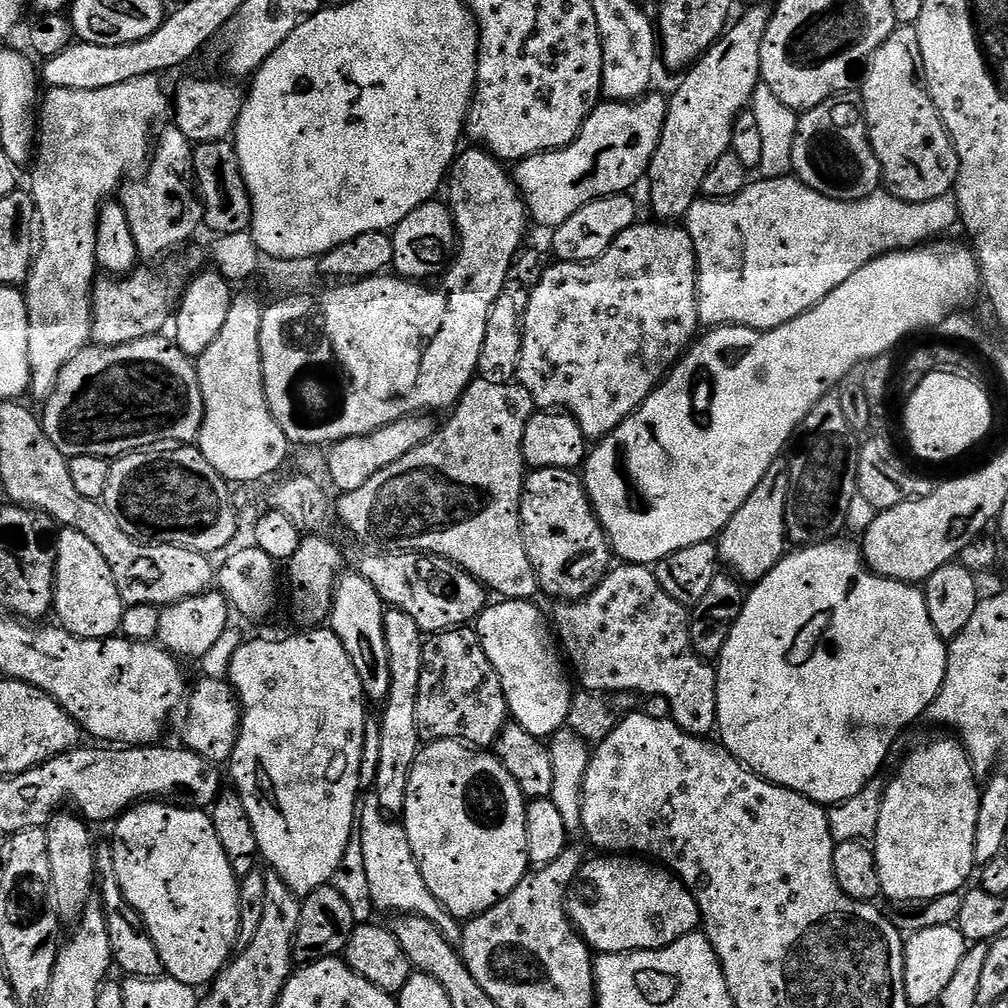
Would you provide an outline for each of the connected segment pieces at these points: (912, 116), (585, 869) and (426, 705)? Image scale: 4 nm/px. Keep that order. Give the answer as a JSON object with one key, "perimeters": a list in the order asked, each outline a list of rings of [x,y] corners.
{"perimeters":[[[[898,26],[890,34],[890,38],[886,38],[882,46],[878,46],[878,50],[870,57],[862,73],[864,121],[868,123],[868,137],[880,163],[883,183],[893,196],[906,202],[930,202],[930,198],[949,195],[955,189],[956,175],[960,172],[956,147],[948,139],[948,132],[944,129],[944,123],[941,122],[938,110],[928,94],[922,79],[923,70],[922,46],[918,46],[915,27]]],[[[628,854],[597,857],[581,863],[566,901],[569,920],[593,953],[653,952],[701,927],[698,902],[669,869]]],[[[465,626],[429,635],[422,650],[422,678],[418,678],[418,734],[421,741],[461,740],[477,750],[488,750],[495,745],[509,720],[502,682],[490,658],[486,658],[486,650],[482,650],[482,642],[475,631]]]]}

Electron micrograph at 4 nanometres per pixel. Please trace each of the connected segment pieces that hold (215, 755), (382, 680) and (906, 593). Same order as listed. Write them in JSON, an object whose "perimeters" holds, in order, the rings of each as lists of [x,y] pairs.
{"perimeters":[[[[208,676],[196,685],[191,685],[186,696],[188,713],[184,716],[184,725],[180,728],[183,747],[197,752],[211,764],[224,766],[234,754],[234,746],[240,737],[240,700],[236,697],[236,689],[227,679],[219,680],[216,676]]],[[[359,571],[341,575],[336,582],[336,590],[332,594],[332,614],[330,631],[346,646],[346,654],[350,654],[350,662],[354,662],[354,670],[358,670],[358,678],[362,678],[362,690],[369,701],[383,702],[390,694],[390,654],[386,650],[386,630],[384,629],[384,599],[374,590],[365,576]]],[[[837,538],[827,540],[824,544],[797,547],[792,550],[796,552],[789,551],[784,559],[778,562],[778,566],[774,566],[770,574],[766,574],[766,578],[756,581],[747,593],[742,614],[732,622],[726,646],[720,652],[715,665],[718,686],[716,726],[719,743],[755,776],[760,776],[779,788],[789,788],[821,806],[835,806],[846,802],[877,779],[876,775],[883,770],[896,739],[919,716],[923,717],[934,698],[938,698],[948,669],[948,644],[934,630],[934,622],[930,622],[930,610],[926,610],[923,591],[915,584],[903,584],[900,580],[877,576],[865,565],[863,551],[844,539]]]]}

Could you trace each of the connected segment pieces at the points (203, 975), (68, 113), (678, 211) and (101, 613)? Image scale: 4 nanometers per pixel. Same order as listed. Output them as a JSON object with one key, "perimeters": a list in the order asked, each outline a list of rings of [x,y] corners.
{"perimeters":[[[[140,802],[115,821],[116,833],[110,847],[116,881],[124,895],[124,904],[132,907],[143,931],[158,946],[164,971],[171,979],[194,989],[211,985],[220,971],[233,959],[240,938],[238,898],[240,882],[207,811],[177,806],[171,802]]],[[[159,75],[155,76],[143,76],[142,78],[130,78],[130,82],[122,82],[118,86],[106,86],[106,90],[66,90],[65,88],[48,88],[45,91],[45,96],[43,93],[42,103],[38,108],[38,139],[36,141],[36,151],[34,153],[34,163],[31,165],[30,171],[32,171],[32,188],[30,187],[30,195],[33,202],[36,204],[36,220],[38,221],[38,247],[34,252],[34,259],[32,261],[32,268],[28,272],[28,279],[26,281],[26,287],[23,289],[24,293],[24,301],[26,302],[26,310],[28,311],[28,325],[30,326],[30,346],[28,349],[30,350],[30,366],[32,367],[32,386],[30,389],[30,396],[33,396],[37,402],[43,402],[50,398],[50,394],[54,390],[54,386],[58,380],[58,374],[62,370],[62,366],[66,364],[70,360],[70,358],[74,358],[79,354],[84,348],[89,347],[90,341],[92,340],[92,286],[94,281],[98,276],[98,265],[96,263],[96,214],[100,211],[100,205],[103,201],[115,197],[117,195],[118,189],[131,177],[133,174],[131,172],[136,172],[145,167],[149,163],[150,160],[150,149],[154,144],[154,127],[152,128],[152,123],[155,120],[163,121],[165,117],[164,115],[169,115],[170,112],[170,96],[164,93],[164,88],[160,85],[161,77]]],[[[756,4],[748,8],[734,22],[729,23],[725,33],[683,73],[684,81],[676,88],[676,93],[668,100],[666,122],[662,126],[662,138],[658,142],[658,150],[654,150],[654,158],[646,173],[648,196],[652,199],[652,212],[657,221],[680,222],[687,217],[690,206],[701,195],[702,178],[710,171],[710,166],[722,158],[732,147],[732,131],[738,114],[751,105],[752,95],[756,93],[756,85],[760,78],[760,51],[762,38],[766,34],[766,26],[770,12],[766,7]]],[[[73,528],[63,529],[56,538],[56,587],[52,594],[54,616],[57,616],[59,627],[64,628],[70,634],[74,634],[83,640],[111,640],[120,632],[122,614],[125,610],[125,602],[122,594],[118,594],[118,586],[114,582],[114,574],[110,574],[110,566],[106,558],[82,534]]]]}

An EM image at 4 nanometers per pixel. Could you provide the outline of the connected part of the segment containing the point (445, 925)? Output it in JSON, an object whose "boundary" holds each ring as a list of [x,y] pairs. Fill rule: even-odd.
{"boundary":[[[365,795],[363,800],[365,805],[360,824],[362,853],[363,861],[366,862],[367,881],[370,882],[370,898],[375,907],[380,910],[385,908],[388,914],[397,912],[426,918],[434,922],[448,940],[459,941],[462,936],[461,921],[447,912],[442,902],[434,898],[434,894],[430,894],[430,886],[426,886],[426,878],[422,878],[414,850],[410,850],[410,838],[406,838],[403,823],[396,821],[395,824],[392,821],[395,819],[386,815],[376,795]]]}

